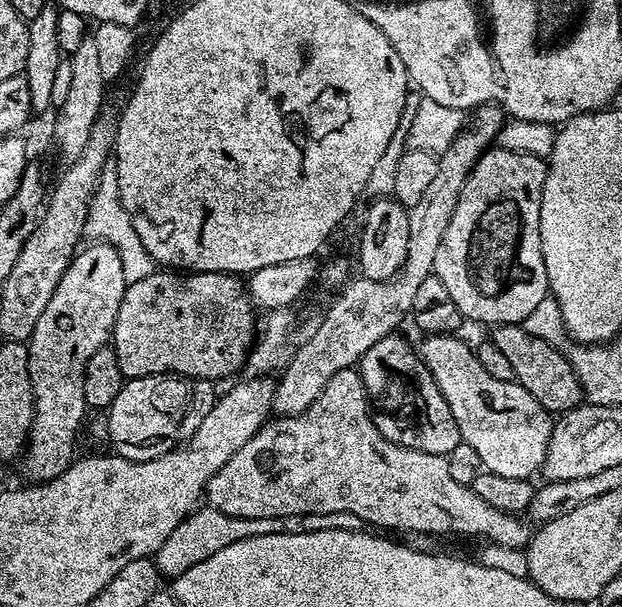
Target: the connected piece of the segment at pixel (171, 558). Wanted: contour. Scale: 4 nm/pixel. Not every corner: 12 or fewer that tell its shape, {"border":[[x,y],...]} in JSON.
{"border":[[196,509],[153,561],[164,579],[189,572],[221,548],[282,534],[282,518]]}

